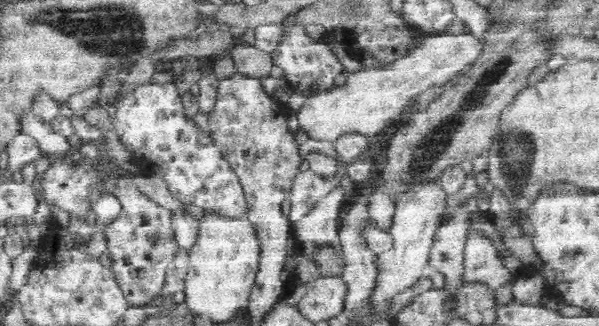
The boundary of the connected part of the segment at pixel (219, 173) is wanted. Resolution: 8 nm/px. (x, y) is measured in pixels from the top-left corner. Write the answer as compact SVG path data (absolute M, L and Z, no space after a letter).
M147 82L135 87L115 103L115 109L117 113L112 118L115 133L123 150L131 153L133 164L139 166L142 175L162 178L173 197L185 205L193 204L204 211L217 212L220 216L248 216L247 199L238 176L214 145L210 132L203 131L193 118L185 115L185 106L175 82L165 85Z

